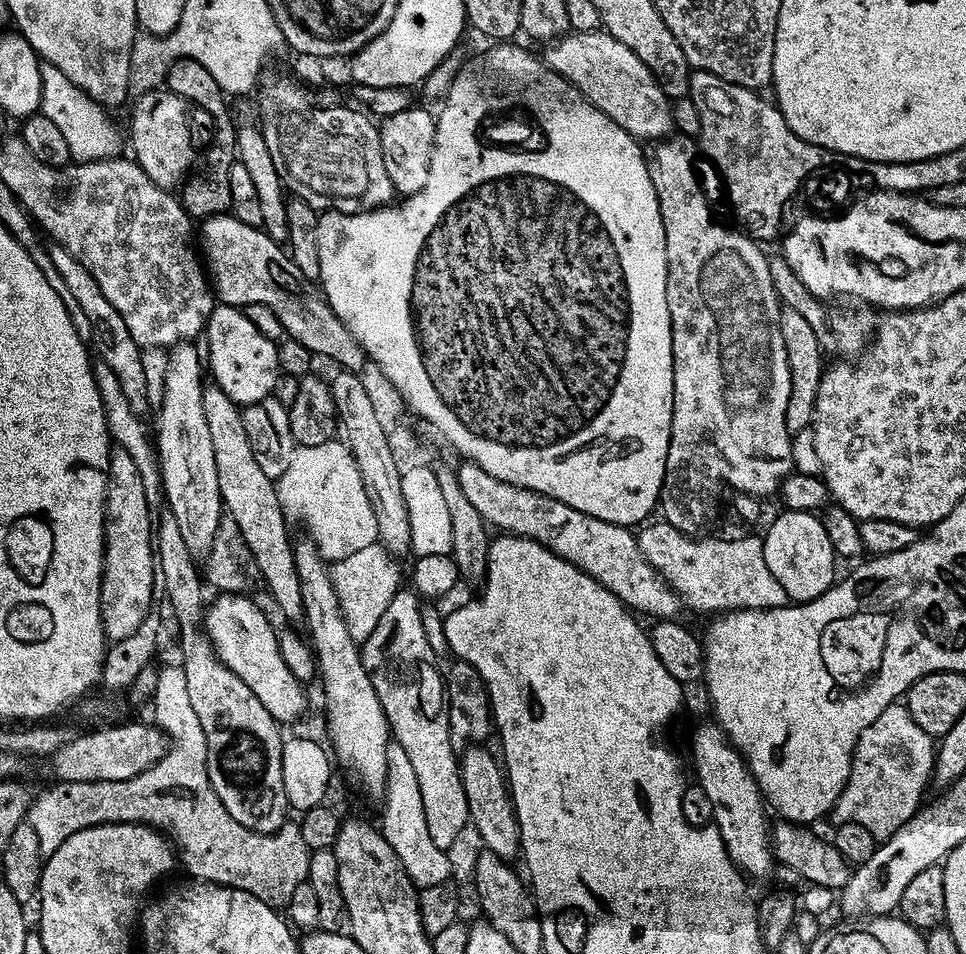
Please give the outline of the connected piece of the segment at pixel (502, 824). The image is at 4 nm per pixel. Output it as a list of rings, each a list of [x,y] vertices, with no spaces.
[[[473,746],[459,753],[460,777],[466,790],[468,819],[481,835],[483,847],[498,858],[509,862],[520,852],[520,827],[516,821],[516,809],[512,807],[512,794],[506,783],[506,773],[501,761],[487,752],[487,747]]]

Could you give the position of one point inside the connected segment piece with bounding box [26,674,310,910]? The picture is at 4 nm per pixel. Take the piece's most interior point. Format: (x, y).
(175, 796)

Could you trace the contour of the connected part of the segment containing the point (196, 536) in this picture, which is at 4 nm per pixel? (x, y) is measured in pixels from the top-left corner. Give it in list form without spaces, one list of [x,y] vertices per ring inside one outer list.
[[[181,341],[173,345],[168,352],[163,402],[158,409],[158,432],[154,434],[156,456],[160,458],[160,476],[164,482],[164,496],[168,499],[167,509],[171,510],[182,530],[183,541],[197,562],[204,562],[214,546],[216,532],[222,519],[222,501],[218,490],[218,472],[214,457],[214,445],[211,443],[210,426],[203,409],[202,394],[206,384],[202,382],[204,364],[202,354],[191,341]]]

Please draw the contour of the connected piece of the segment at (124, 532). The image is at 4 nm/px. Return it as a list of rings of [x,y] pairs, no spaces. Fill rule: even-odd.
[[[116,446],[111,449],[104,503],[104,573],[100,583],[100,618],[104,622],[105,637],[112,642],[139,633],[151,610],[158,561],[154,551],[154,512],[148,509],[144,474],[125,448]]]

